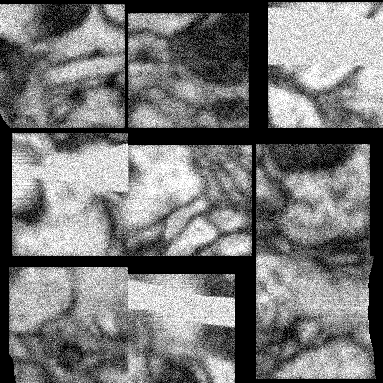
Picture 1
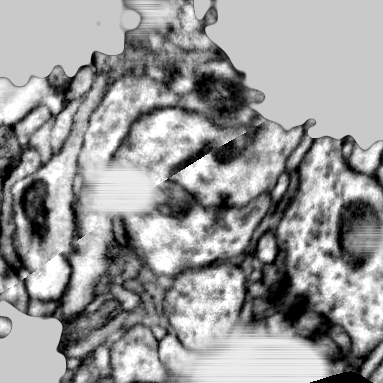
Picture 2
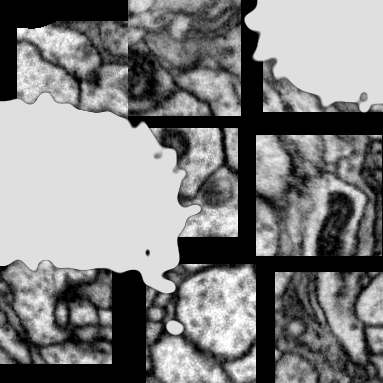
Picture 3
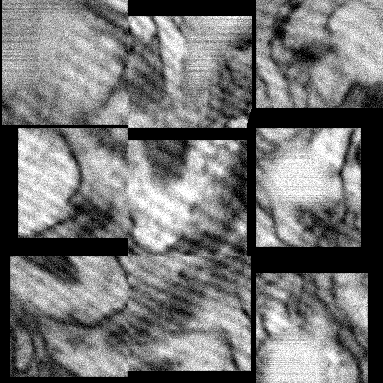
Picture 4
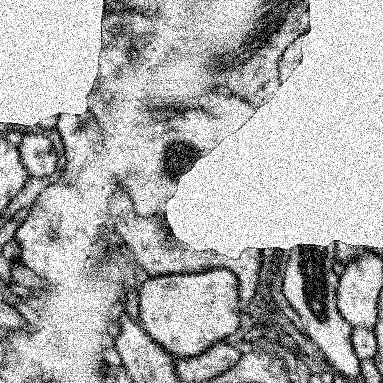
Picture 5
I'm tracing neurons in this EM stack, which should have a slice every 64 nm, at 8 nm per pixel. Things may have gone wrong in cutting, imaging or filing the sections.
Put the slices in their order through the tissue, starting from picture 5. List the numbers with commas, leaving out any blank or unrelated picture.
5, 3, 2, 4, 1

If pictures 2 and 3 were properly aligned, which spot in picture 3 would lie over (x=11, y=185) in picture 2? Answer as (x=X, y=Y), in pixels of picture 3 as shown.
(x=368, y=195)

